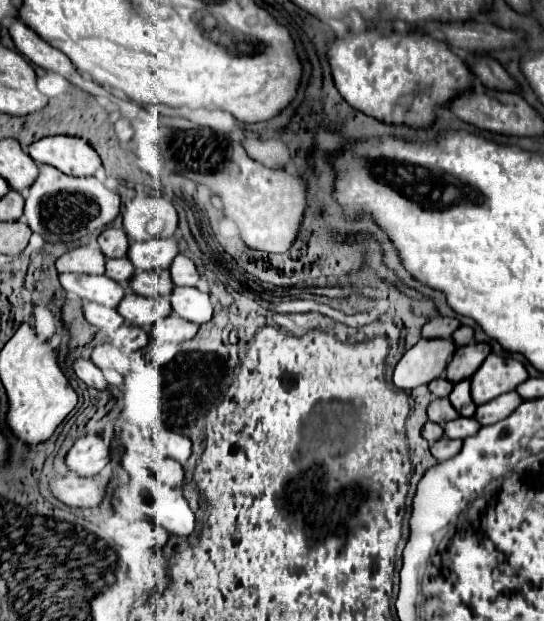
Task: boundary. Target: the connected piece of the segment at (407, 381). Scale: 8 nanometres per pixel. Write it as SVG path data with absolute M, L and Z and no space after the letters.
M420 339L398 361L394 369L394 385L406 391L428 385L444 373L454 351L456 343L452 343L452 339Z

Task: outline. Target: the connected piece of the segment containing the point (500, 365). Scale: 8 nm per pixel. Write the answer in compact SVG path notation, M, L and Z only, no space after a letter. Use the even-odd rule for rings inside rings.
M490 355L480 369L474 373L472 381L472 399L476 405L488 403L490 399L514 391L520 383L528 379L528 371L524 365L512 357Z

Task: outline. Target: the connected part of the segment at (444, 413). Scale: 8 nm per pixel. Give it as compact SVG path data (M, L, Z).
M446 397L444 399L434 399L428 407L428 419L434 421L434 423L444 425L444 423L448 423L452 419L458 419L458 417L460 417L458 411L452 407L450 399L446 399Z

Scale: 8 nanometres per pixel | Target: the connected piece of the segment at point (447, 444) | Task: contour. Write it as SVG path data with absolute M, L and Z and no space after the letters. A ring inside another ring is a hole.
M442 437L434 445L430 445L430 453L438 461L446 461L446 459L454 457L460 449L462 449L462 441L460 439L448 439L448 437Z

